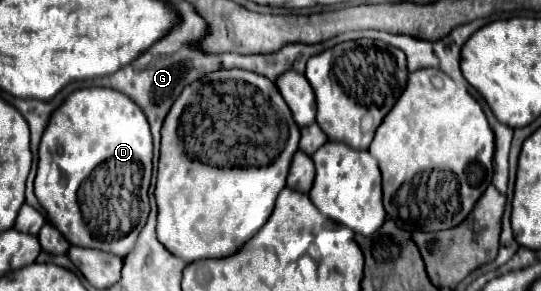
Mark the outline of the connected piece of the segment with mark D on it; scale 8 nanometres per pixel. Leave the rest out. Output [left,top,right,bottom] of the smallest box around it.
[35,86,151,258]

